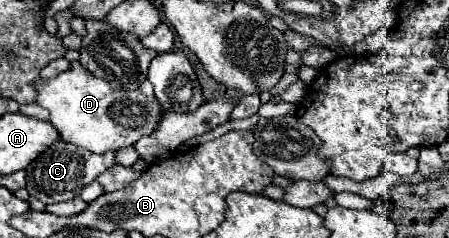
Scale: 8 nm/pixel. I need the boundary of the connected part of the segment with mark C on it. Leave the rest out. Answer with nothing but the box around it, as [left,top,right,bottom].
[25,140,117,204]

